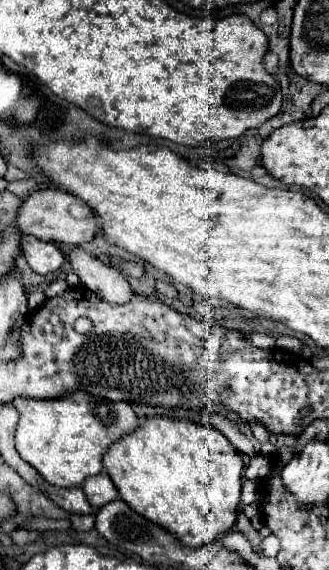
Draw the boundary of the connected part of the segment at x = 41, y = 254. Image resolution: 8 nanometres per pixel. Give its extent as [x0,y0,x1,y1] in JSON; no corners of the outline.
[21,235,67,275]

